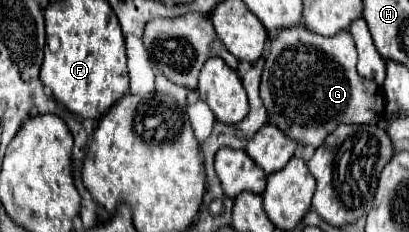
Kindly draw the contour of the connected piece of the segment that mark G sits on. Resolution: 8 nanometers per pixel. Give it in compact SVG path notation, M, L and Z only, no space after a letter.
M297 25L293 29L281 29L269 45L269 57L265 59L259 91L269 113L269 121L275 123L287 137L291 137L299 145L303 147L311 145L315 149L341 123L353 123L353 125L379 123L385 107L385 99L379 87L373 83L365 83L365 79L357 75L355 43L347 29L339 31L335 37L315 35L303 25Z

